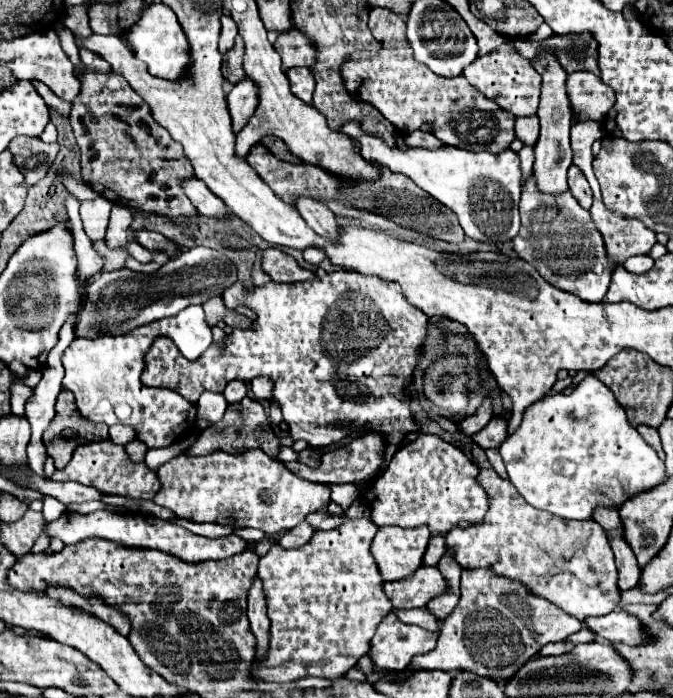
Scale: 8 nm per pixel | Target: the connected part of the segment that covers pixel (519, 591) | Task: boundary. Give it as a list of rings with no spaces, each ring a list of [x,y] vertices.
[[[461,573],[461,599],[451,615],[441,623],[437,647],[425,655],[415,655],[411,663],[397,673],[385,671],[387,681],[405,681],[419,669],[473,671],[489,679],[507,679],[519,671],[523,663],[535,657],[543,645],[565,641],[567,635],[579,631],[581,621],[563,613],[551,601],[535,597],[515,581],[495,577],[495,573]]]

